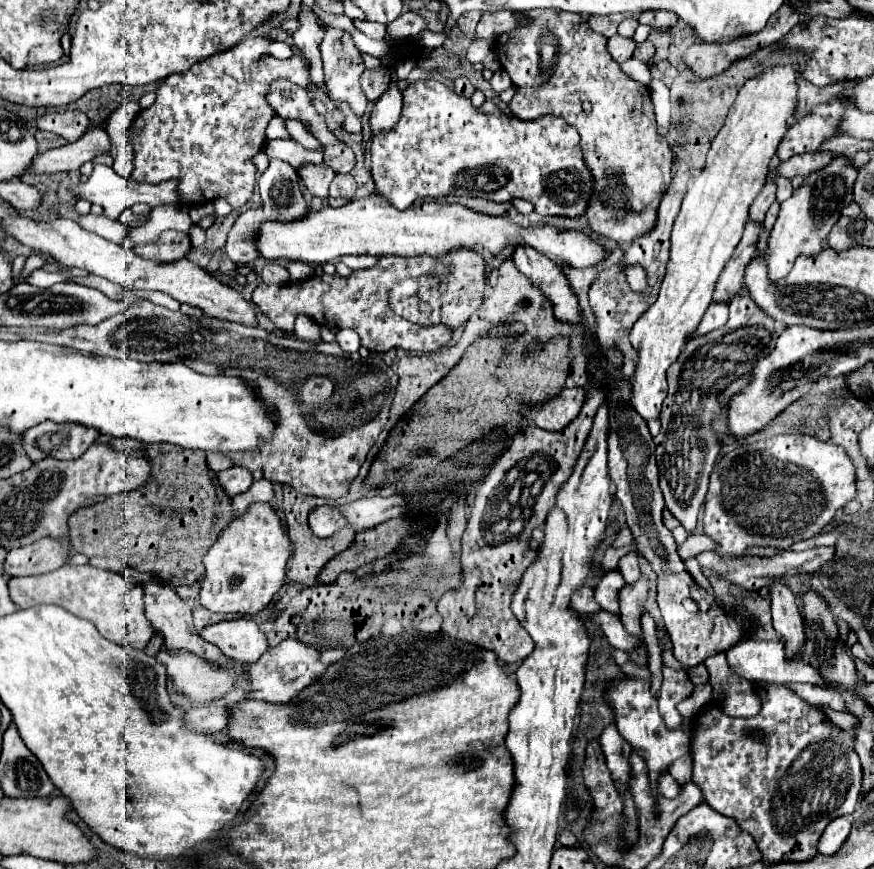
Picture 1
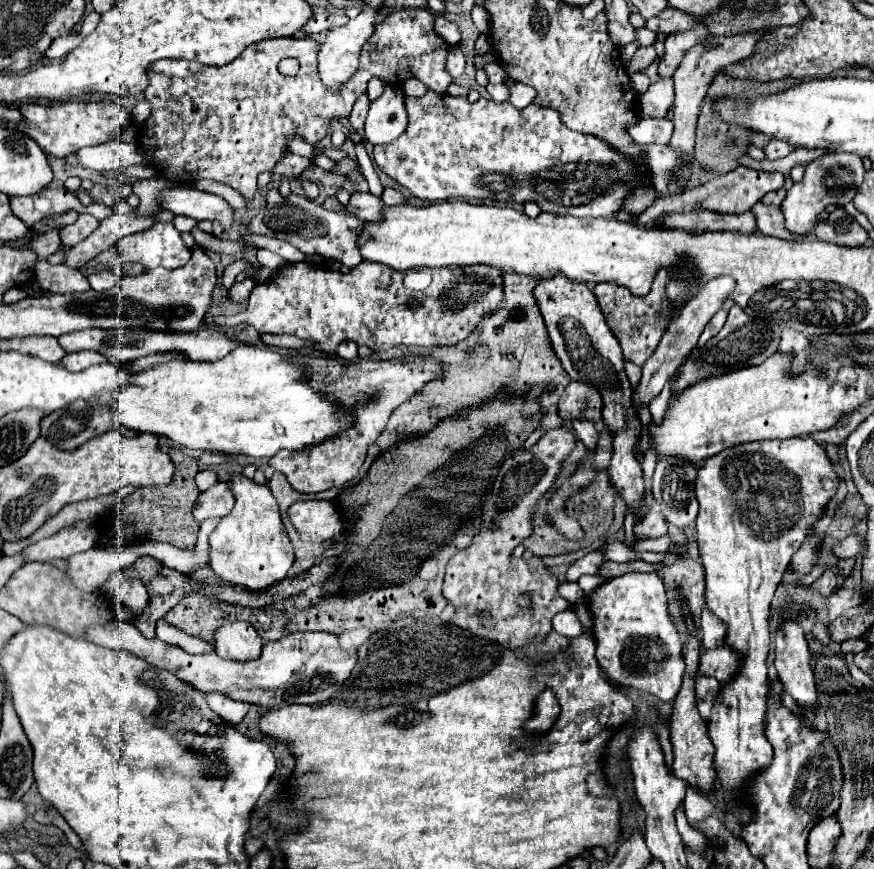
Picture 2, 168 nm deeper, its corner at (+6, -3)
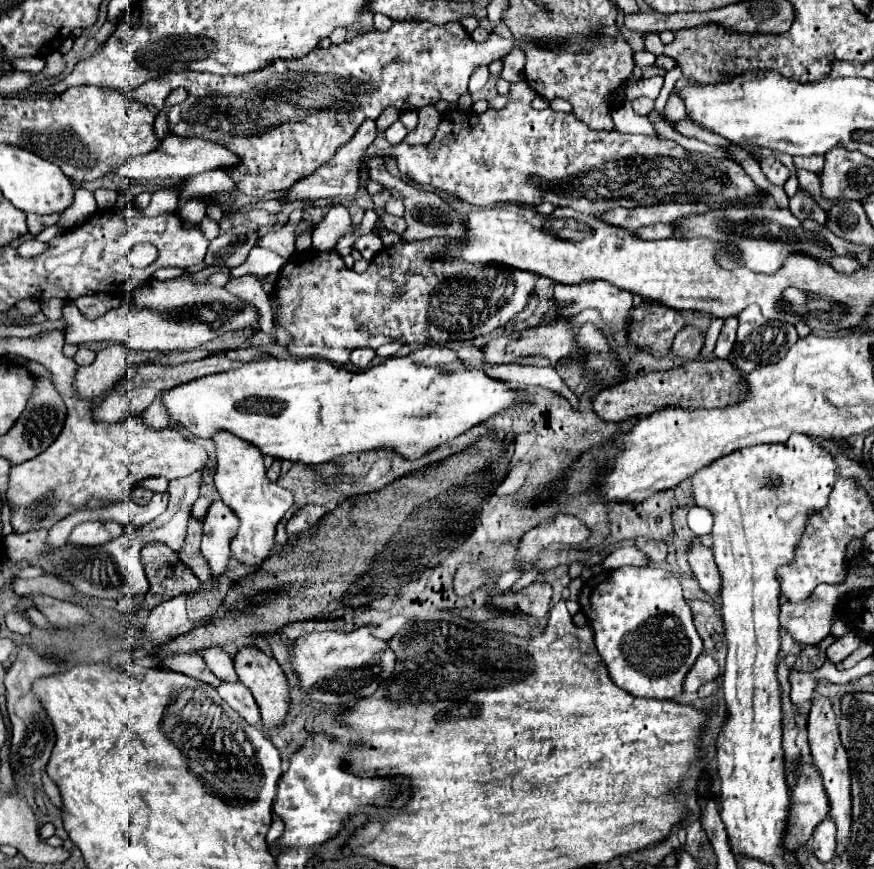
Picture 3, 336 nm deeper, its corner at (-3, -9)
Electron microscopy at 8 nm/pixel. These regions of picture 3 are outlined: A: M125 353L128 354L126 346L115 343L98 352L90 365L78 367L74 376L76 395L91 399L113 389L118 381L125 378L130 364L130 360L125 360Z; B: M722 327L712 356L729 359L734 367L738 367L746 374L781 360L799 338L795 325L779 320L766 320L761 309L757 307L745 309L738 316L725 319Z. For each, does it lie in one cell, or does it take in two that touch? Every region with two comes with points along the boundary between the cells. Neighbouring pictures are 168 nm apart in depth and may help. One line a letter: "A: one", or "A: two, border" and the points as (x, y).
A: one
B: two, border (738, 316), (735, 342), (729, 353), (729, 358)

